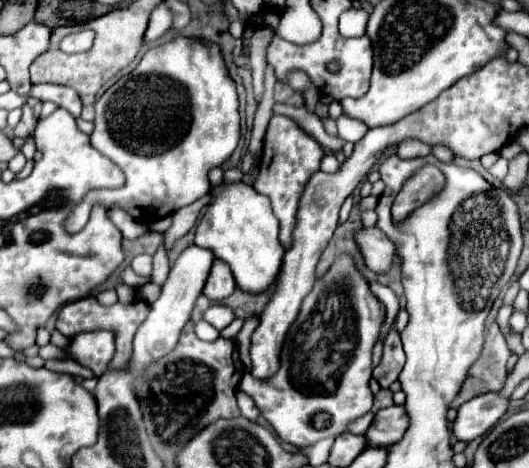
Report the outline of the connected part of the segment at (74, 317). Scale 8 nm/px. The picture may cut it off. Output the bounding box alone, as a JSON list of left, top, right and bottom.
[56,295,150,372]

